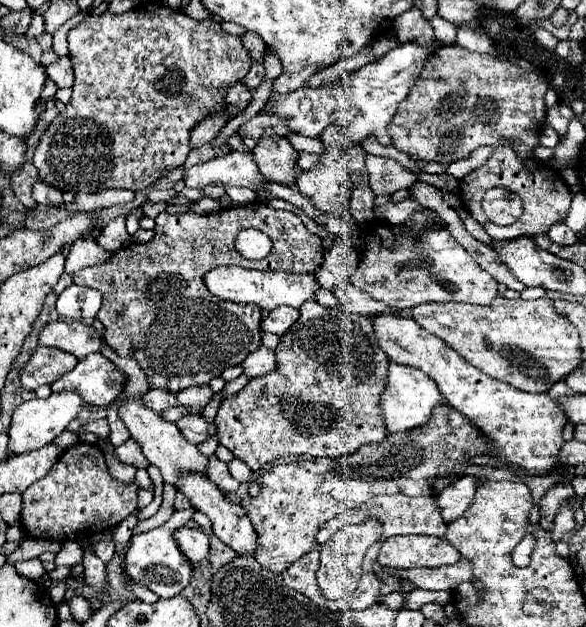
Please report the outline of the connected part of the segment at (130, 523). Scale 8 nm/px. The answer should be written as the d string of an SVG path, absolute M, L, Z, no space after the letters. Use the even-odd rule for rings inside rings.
M135 509L129 517L125 517L125 519L113 529L113 541L115 541L117 551L121 553L121 566L125 565L125 549L129 547L129 539L131 539L133 529L137 527L137 523L139 523L139 509Z

